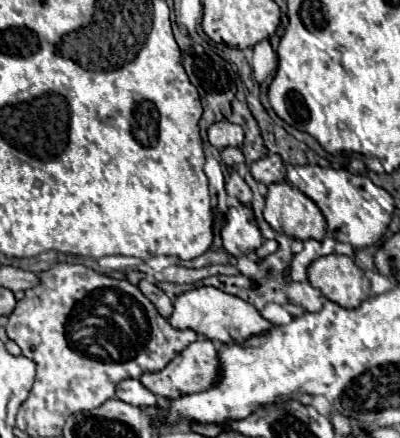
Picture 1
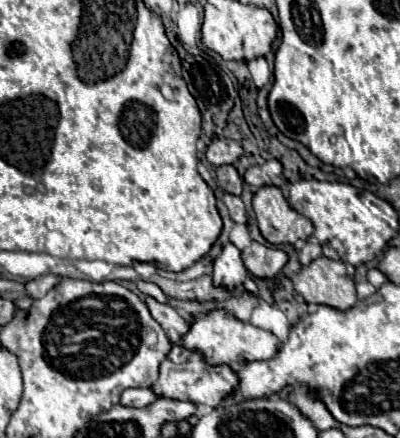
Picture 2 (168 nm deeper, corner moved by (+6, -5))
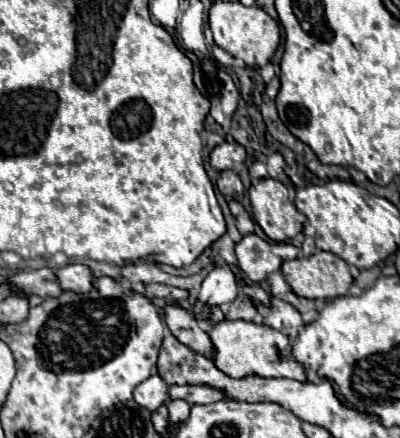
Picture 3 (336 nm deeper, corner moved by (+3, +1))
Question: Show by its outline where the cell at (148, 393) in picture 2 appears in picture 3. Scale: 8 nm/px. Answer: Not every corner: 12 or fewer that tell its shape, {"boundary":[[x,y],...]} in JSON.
{"boundary":[[154,375],[134,389],[134,401],[156,411],[168,401],[168,385]]}

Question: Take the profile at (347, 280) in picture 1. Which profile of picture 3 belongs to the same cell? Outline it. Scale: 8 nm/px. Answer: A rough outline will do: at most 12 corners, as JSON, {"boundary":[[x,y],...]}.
{"boundary":[[326,251],[284,261],[292,291],[306,299],[348,295],[348,263]]}

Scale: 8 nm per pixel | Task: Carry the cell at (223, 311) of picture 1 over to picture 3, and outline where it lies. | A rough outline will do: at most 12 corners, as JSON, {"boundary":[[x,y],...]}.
{"boundary":[[220,321],[208,337],[230,377],[306,381],[282,331]]}

